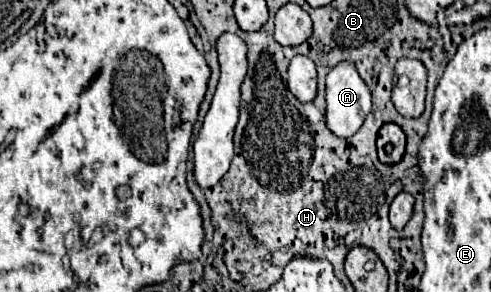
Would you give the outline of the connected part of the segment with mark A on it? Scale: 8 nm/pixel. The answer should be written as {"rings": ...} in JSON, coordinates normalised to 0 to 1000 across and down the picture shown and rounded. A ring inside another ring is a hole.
{"rings":[[[717,212],[684,219],[664,260],[664,432],[688,473],[721,466],[754,384],[754,308],[729,260]]]}

